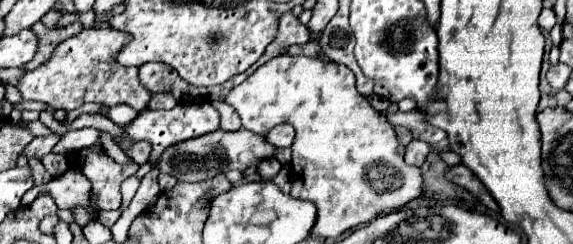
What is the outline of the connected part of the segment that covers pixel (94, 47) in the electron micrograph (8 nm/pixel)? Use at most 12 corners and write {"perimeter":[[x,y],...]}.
{"perimeter":[[88,28],[20,76],[22,100],[148,106],[128,34]]}

